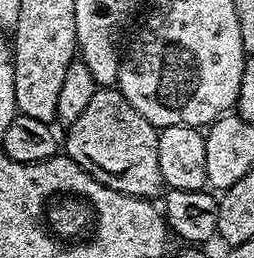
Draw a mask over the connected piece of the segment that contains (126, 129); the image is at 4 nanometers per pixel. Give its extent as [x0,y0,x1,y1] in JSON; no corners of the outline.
[65,89,164,201]

